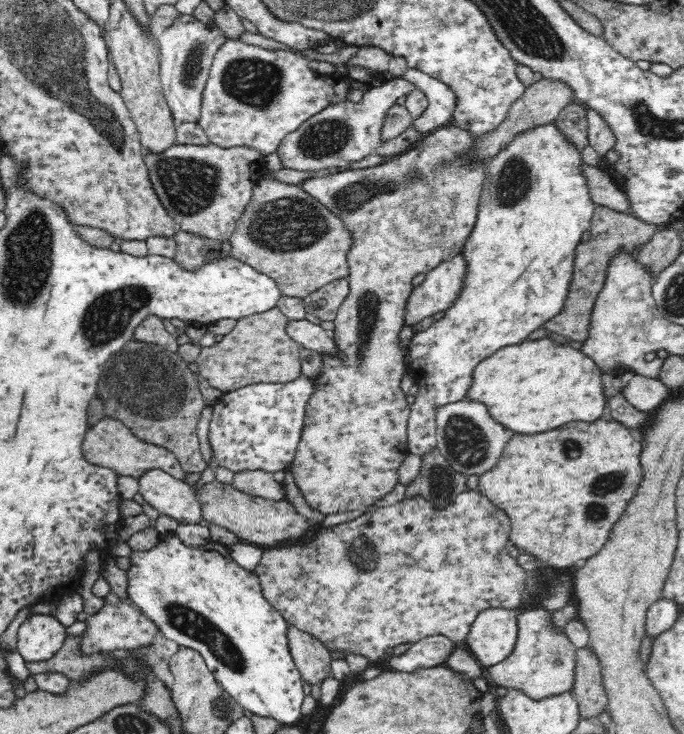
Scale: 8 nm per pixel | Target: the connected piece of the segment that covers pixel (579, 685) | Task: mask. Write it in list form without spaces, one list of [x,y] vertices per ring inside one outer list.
[[[578,648],[576,655],[575,686],[573,696],[579,705],[580,716],[595,717],[602,709],[607,709],[609,704],[608,694],[603,686],[602,665],[598,655],[589,648]]]

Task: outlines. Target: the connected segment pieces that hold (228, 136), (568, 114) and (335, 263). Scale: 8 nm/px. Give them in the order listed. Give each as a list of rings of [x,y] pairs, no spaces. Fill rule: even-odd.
[[[228,39],[224,46],[216,51],[210,68],[208,82],[202,94],[202,112],[200,122],[211,143],[222,148],[244,146],[253,148],[260,156],[274,154],[280,143],[291,132],[298,130],[308,118],[320,114],[322,110],[350,102],[350,92],[368,92],[374,85],[351,79],[344,73],[322,74],[310,68],[308,57],[292,47],[264,48],[244,44],[235,39]]]
[[[572,102],[569,108],[562,111],[553,122],[567,143],[580,153],[589,145],[587,118],[583,114],[586,110],[583,105]]]
[[[263,176],[255,184],[252,200],[245,207],[242,217],[236,222],[230,242],[230,256],[249,264],[256,272],[264,273],[275,280],[284,296],[306,298],[312,292],[350,276],[348,256],[352,251],[355,238],[345,221],[309,196],[299,185],[272,181]]]

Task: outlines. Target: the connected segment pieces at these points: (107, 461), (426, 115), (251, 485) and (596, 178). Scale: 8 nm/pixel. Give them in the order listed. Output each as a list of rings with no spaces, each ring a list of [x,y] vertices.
[[[102,418],[96,426],[88,429],[83,440],[82,450],[84,459],[90,464],[112,468],[119,476],[130,476],[138,481],[150,470],[162,470],[178,480],[186,480],[187,472],[182,469],[182,465],[172,452],[138,439],[129,428],[113,418]]]
[[[408,69],[402,75],[394,75],[389,71],[379,75],[383,82],[390,82],[396,78],[410,81],[427,95],[428,108],[413,120],[412,125],[418,131],[432,132],[440,127],[453,123],[454,110],[456,110],[456,93],[440,79],[432,78],[416,69]]]
[[[262,470],[236,472],[233,487],[249,495],[268,500],[282,500],[285,498],[283,483],[274,480],[272,472]]]
[[[583,162],[579,164],[579,168],[581,175],[586,179],[592,202],[630,216],[630,203],[621,184],[611,173],[600,169],[600,166],[593,167]]]

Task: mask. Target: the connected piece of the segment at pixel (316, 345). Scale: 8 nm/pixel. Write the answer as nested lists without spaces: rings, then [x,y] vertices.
[[[308,320],[290,321],[286,324],[285,331],[303,348],[315,350],[320,354],[327,354],[327,356],[337,354],[331,333],[320,325],[312,324]]]

